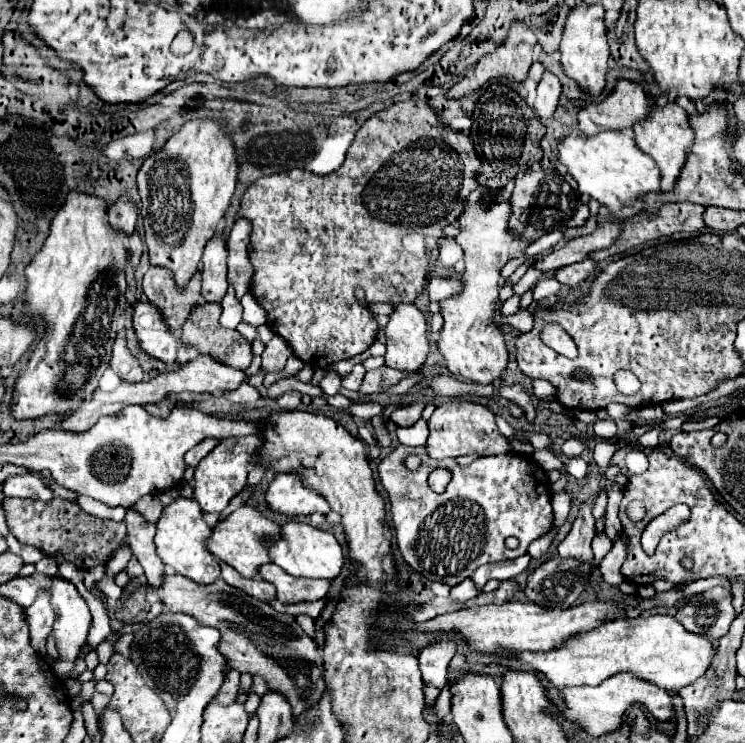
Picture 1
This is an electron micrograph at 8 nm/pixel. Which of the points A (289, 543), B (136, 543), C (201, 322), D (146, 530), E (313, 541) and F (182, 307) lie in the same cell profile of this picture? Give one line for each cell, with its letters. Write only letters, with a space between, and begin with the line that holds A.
A E
B D
C
F

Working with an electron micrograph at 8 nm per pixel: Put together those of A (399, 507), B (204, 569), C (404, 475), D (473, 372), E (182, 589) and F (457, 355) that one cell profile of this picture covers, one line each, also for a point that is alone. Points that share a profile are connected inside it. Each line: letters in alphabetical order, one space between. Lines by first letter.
A C
B
D F
E

